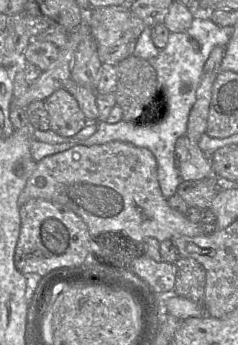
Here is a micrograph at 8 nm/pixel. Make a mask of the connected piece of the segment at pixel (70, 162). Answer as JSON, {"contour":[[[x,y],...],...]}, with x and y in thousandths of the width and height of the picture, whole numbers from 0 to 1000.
{"contour":[[[466,409],[441,417],[387,423],[311,420],[307,426],[269,441],[185,455],[181,461],[155,470],[151,490],[143,493],[126,516],[113,522],[101,548],[92,551],[80,568],[80,600],[130,577],[181,577],[290,603],[357,643],[387,687],[403,687],[424,675],[441,672],[492,672],[576,701],[601,701],[601,696],[618,687],[639,687],[660,693],[668,701],[681,701],[702,693],[723,693],[735,684],[777,681],[815,687],[845,681],[878,681],[857,678],[849,664],[849,646],[807,646],[786,635],[777,620],[765,620],[723,606],[706,594],[706,580],[685,568],[672,548],[672,536],[664,528],[660,467],[643,443],[618,429],[576,426],[555,417],[508,409]]]}

